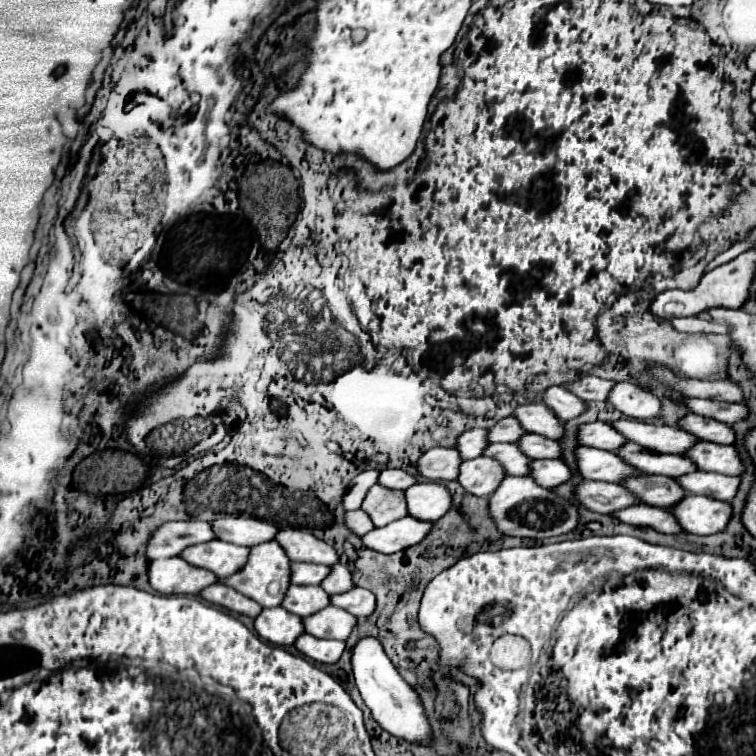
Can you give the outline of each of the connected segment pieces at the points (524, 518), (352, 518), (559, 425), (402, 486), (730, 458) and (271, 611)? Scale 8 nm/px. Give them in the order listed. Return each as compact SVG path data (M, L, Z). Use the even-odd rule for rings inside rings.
M506 476L500 488L490 496L490 512L498 524L498 530L502 530L506 536L544 540L568 534L580 524L578 502L562 500L556 492L538 486L530 476Z
M354 510L354 512L346 512L346 524L358 534L368 534L370 530L374 530L374 524L370 522L370 516L364 510Z
M542 404L518 406L514 418L518 418L520 424L532 434L542 434L558 440L564 436L564 422L548 406Z
M388 468L382 470L378 482L380 482L382 486L386 486L386 488L396 488L396 490L406 490L406 488L418 484L416 476L404 472L404 470L388 470Z
M698 442L686 452L698 464L698 470L720 472L728 476L740 476L746 470L746 464L736 446L722 446L714 442Z
M264 608L254 622L262 640L276 646L292 646L306 630L304 622L284 608Z

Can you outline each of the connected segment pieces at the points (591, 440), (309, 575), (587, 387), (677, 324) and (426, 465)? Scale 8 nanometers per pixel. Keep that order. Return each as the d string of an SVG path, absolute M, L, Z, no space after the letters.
M608 422L584 424L580 428L578 442L582 446L592 446L592 448L612 450L612 452L616 452L616 450L620 450L620 446L628 444L626 438L622 438L622 434L618 434L618 430L614 430L614 426L610 426Z
M304 562L292 564L292 584L322 584L326 574L330 574L328 566L304 564Z
M582 376L578 382L566 384L564 388L574 392L578 398L592 402L592 400L606 400L606 394L614 386L616 386L616 382L612 382L612 380L604 380L598 376Z
M698 316L672 318L672 326L680 332L712 332L712 334L726 334L728 332L726 324L704 320L704 318L698 318Z
M432 448L418 460L418 470L430 480L456 480L460 464L456 448Z

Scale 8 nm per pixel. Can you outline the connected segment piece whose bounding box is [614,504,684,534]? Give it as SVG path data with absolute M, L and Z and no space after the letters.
M638 504L638 506L632 506L632 508L620 510L614 516L620 518L622 522L626 522L626 524L650 526L656 532L662 532L662 534L680 534L680 532L684 532L682 526L678 524L678 518L668 508Z

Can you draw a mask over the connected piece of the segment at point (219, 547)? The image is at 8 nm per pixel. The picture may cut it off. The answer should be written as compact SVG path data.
M212 540L198 546L190 546L180 556L192 566L202 566L214 572L218 578L228 578L230 574L236 574L242 566L246 566L250 548Z

